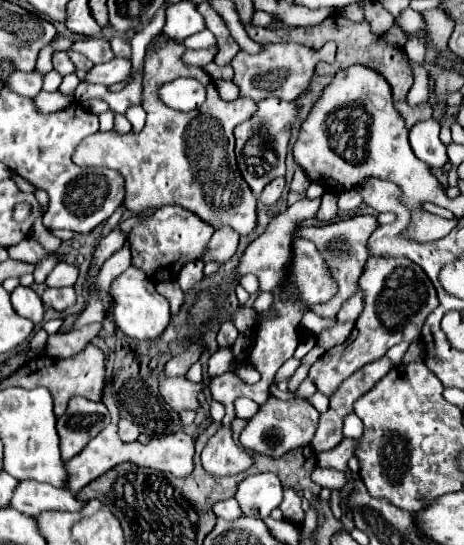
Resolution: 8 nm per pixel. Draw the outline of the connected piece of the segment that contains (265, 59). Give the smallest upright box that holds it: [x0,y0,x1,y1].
[232,42,336,102]

